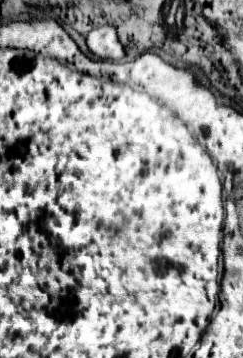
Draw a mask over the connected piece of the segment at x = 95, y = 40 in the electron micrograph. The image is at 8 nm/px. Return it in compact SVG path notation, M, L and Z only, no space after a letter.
M110 25L92 29L92 31L88 33L88 37L86 37L86 43L88 43L88 49L92 51L92 55L98 57L98 59L120 61L120 59L124 59L124 55L126 55L122 43L118 41L116 29L110 27Z

